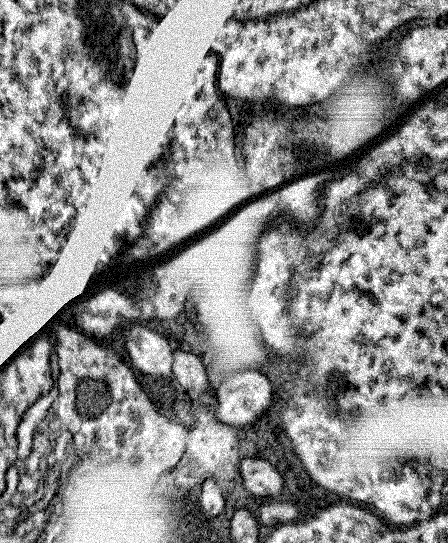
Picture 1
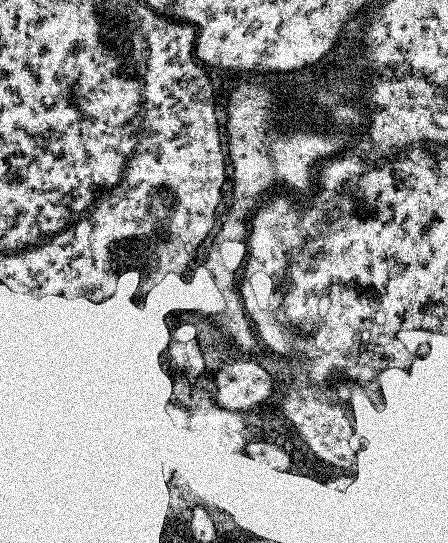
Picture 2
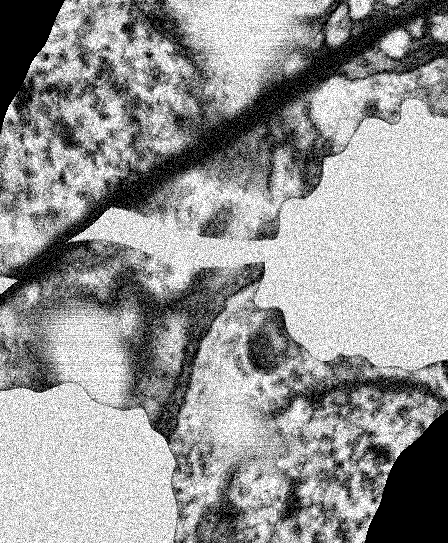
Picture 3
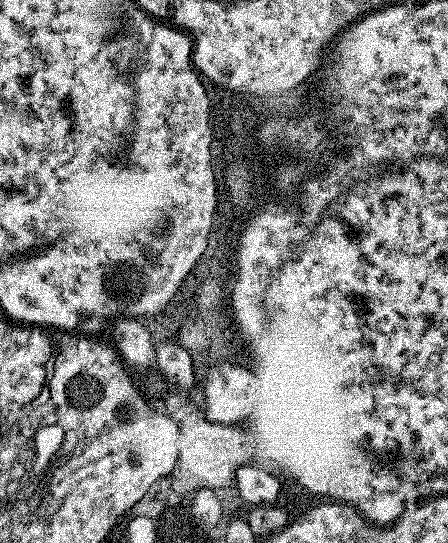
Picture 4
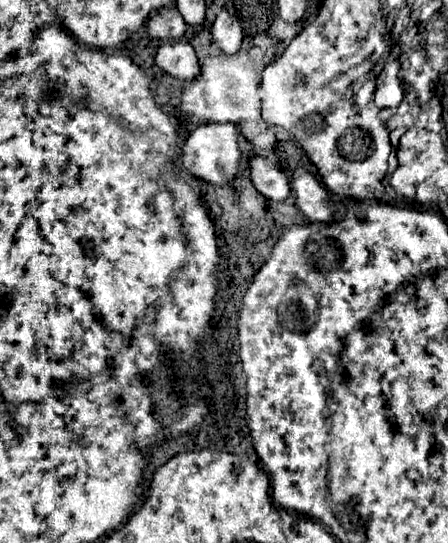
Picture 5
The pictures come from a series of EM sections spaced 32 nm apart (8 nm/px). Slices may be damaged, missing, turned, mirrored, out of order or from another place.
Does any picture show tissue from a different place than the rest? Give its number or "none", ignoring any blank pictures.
none

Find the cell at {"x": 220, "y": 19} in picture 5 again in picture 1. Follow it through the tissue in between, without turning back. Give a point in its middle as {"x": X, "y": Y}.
{"x": 213, "y": 501}

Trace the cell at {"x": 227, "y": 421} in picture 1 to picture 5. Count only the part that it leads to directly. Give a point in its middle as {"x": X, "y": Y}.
{"x": 210, "y": 152}

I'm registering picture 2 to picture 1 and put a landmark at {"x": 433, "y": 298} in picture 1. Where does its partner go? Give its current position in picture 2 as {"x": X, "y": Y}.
{"x": 436, "y": 294}

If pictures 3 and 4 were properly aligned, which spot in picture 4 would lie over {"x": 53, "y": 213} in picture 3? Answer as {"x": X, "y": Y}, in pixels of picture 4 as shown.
{"x": 417, "y": 255}

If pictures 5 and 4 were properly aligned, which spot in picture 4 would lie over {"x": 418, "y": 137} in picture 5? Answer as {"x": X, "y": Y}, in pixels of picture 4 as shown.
{"x": 21, "y": 393}

